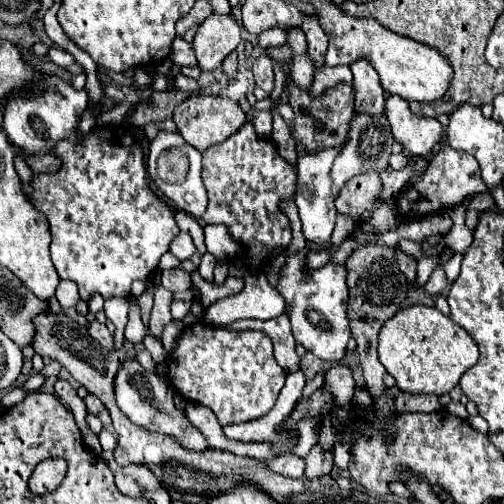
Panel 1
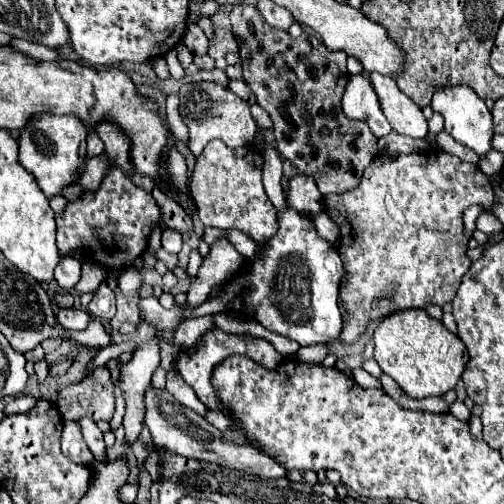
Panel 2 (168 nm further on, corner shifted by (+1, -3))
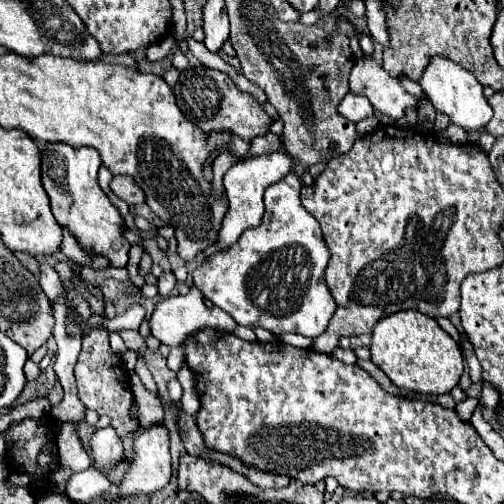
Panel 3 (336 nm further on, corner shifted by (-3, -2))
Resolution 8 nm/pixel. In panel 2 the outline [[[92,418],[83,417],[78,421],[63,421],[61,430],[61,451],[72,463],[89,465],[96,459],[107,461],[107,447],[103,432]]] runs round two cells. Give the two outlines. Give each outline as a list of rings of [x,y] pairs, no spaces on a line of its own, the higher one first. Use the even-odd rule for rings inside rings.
[[[83,417],[79,418],[77,422],[80,425],[84,442],[86,442],[88,449],[93,452],[94,459],[98,462],[107,461],[105,455],[108,448],[105,447],[103,432],[96,426],[96,421],[92,418]]]
[[[63,421],[61,430],[61,451],[72,463],[89,465],[93,462],[93,452],[88,449],[80,425],[77,421]]]

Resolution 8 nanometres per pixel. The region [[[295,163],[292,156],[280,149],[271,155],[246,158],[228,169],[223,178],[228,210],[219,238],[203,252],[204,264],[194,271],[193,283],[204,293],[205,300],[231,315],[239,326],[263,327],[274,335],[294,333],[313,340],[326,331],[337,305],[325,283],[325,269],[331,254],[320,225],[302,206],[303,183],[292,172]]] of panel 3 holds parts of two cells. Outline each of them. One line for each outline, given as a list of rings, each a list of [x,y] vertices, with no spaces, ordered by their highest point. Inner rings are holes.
[[[282,149],[271,155],[259,155],[246,158],[230,167],[224,174],[223,185],[225,190],[224,197],[228,200],[228,210],[224,214],[223,222],[219,230],[219,238],[215,243],[204,250],[204,264],[213,256],[226,251],[229,247],[236,245],[242,233],[247,229],[259,227],[265,213],[263,195],[270,185],[280,181],[282,177],[292,171],[295,160],[292,156],[282,151]]]
[[[291,171],[270,185],[263,195],[265,213],[261,225],[247,229],[236,245],[197,267],[193,273],[193,283],[204,293],[205,300],[231,315],[239,326],[263,327],[274,335],[294,333],[313,340],[326,331],[337,305],[325,283],[325,269],[328,268],[331,254],[320,225],[302,206],[302,184],[301,179]]]

